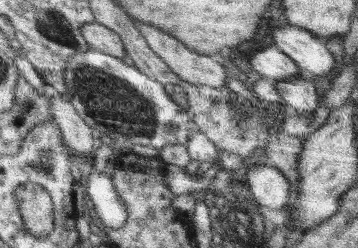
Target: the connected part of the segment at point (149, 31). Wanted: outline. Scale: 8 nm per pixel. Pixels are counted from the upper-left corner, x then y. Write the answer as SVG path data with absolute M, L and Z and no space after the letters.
M136 20L134 24L146 38L148 46L168 65L176 77L192 85L212 88L226 86L226 66L222 64L222 58L198 54L177 38L168 36L154 26Z

